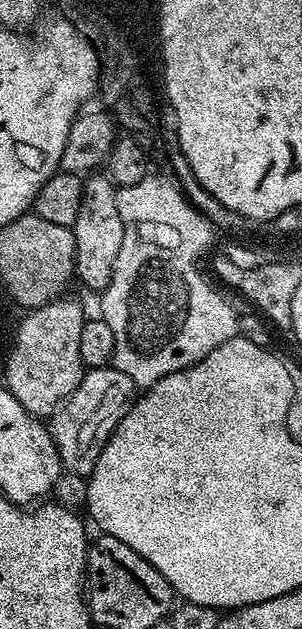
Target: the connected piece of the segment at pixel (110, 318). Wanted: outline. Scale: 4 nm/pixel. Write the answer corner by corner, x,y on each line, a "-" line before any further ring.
149,173
144,179
137,181
137,185
119,187
115,192
115,196
117,197
117,213
121,213
121,221
125,223
125,237
121,241
121,249
117,253
117,261
113,265
113,277
109,281
107,288
101,293
101,299
103,299
101,318
109,325
109,329
113,329
114,357
111,362
112,366
121,370
126,376
131,377
135,382
136,388
146,389
152,387
157,381
161,381
169,373
177,373
193,366
209,353
213,353
213,349
217,349
217,345
236,338
235,321
237,311
227,304
227,299
221,292
214,291
207,284
206,277
199,272
199,267
195,264
199,259
199,254
211,243
213,227
208,223
206,217
194,207
184,194
183,188
179,186
170,174
155,175
155,173

